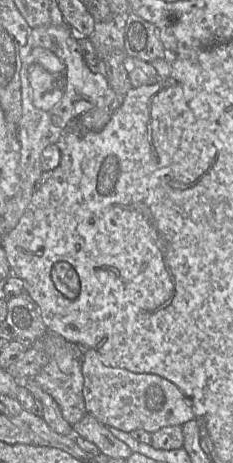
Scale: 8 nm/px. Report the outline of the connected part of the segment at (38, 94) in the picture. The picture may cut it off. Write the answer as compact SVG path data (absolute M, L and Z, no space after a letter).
M33 65L29 68L29 81L33 103L37 108L49 110L61 100L63 91L56 86L54 75L41 65Z

